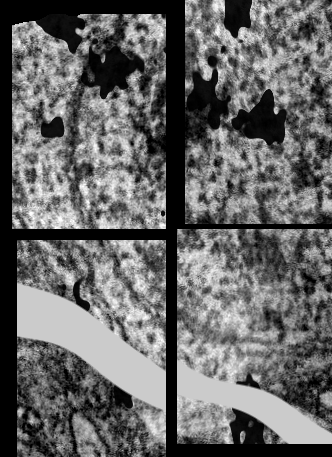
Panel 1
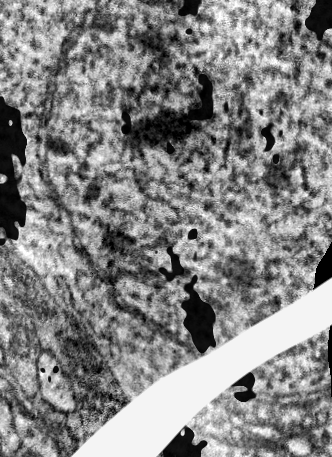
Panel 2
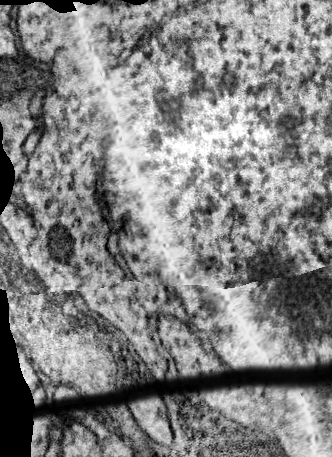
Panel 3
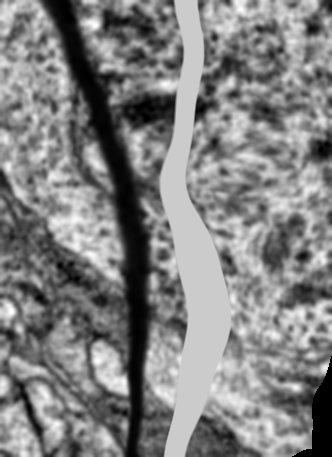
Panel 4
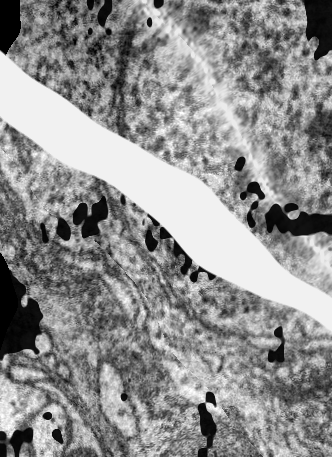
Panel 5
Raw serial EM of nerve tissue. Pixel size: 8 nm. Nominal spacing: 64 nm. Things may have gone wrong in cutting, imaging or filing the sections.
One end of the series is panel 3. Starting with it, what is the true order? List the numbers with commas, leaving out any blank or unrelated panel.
3, 5, 1, 2, 4

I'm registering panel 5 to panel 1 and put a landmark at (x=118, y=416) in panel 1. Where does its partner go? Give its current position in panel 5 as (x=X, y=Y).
(x=145, y=369)

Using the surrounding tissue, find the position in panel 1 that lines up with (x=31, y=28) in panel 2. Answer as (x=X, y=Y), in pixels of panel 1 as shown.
(x=41, y=60)

